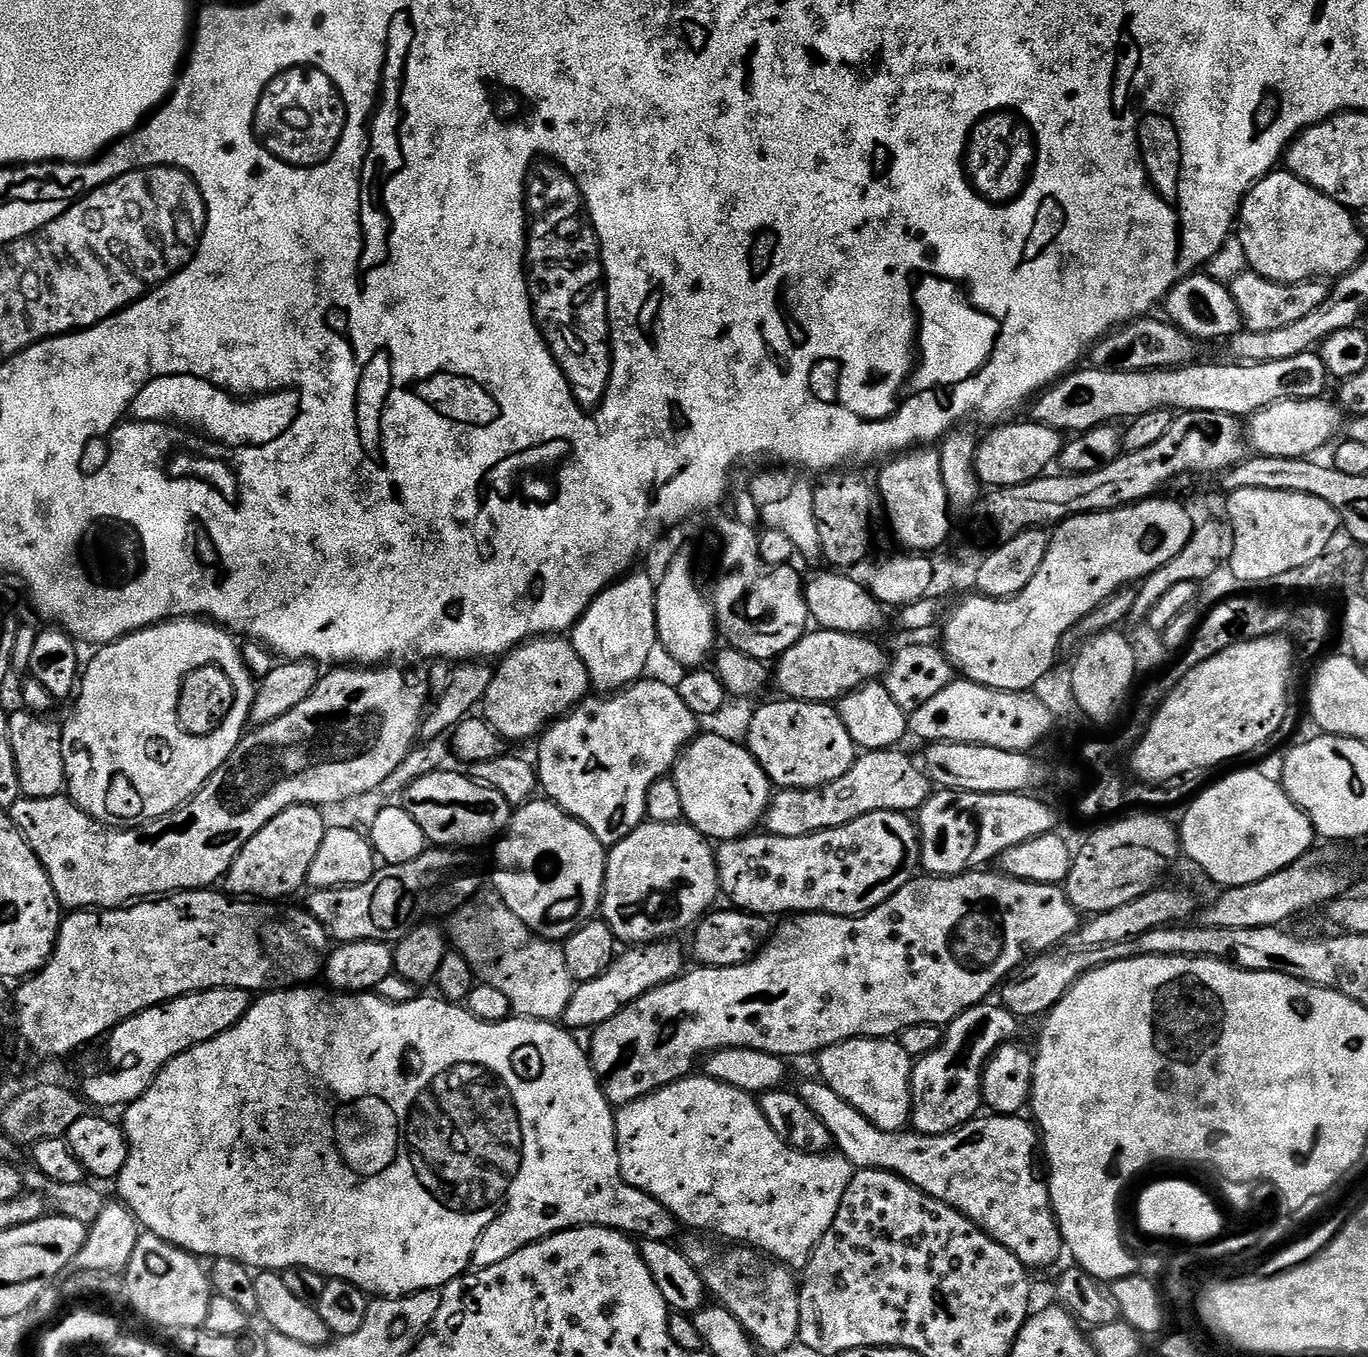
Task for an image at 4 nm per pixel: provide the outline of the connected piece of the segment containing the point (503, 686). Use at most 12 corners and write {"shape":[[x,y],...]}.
{"shape":[[571,639],[499,661],[482,716],[505,741],[539,737],[589,695]]}

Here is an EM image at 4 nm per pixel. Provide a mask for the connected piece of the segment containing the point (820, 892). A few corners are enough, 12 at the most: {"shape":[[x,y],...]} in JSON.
{"shape":[[903,812],[715,849],[758,916],[864,916],[921,871]]}

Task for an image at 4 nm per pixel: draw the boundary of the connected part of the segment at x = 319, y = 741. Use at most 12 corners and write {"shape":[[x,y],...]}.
{"shape":[[336,666],[188,803],[127,830],[10,810],[65,909],[211,889],[295,804],[382,788],[421,673]]}

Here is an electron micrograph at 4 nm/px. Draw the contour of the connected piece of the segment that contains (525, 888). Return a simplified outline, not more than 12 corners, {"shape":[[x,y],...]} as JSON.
{"shape":[[547,798],[513,811],[495,895],[543,940],[601,911],[606,845]]}

